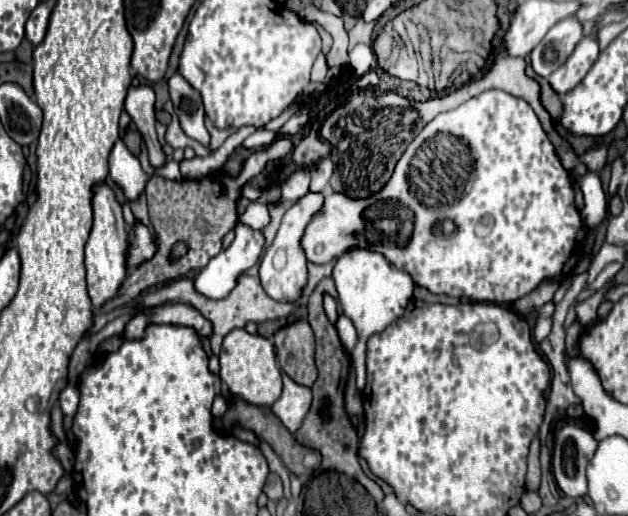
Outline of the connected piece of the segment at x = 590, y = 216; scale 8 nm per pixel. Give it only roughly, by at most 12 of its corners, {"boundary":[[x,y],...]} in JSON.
{"boundary":[[598,173],[574,175],[586,203],[582,219],[596,227],[606,217],[606,195]]}

